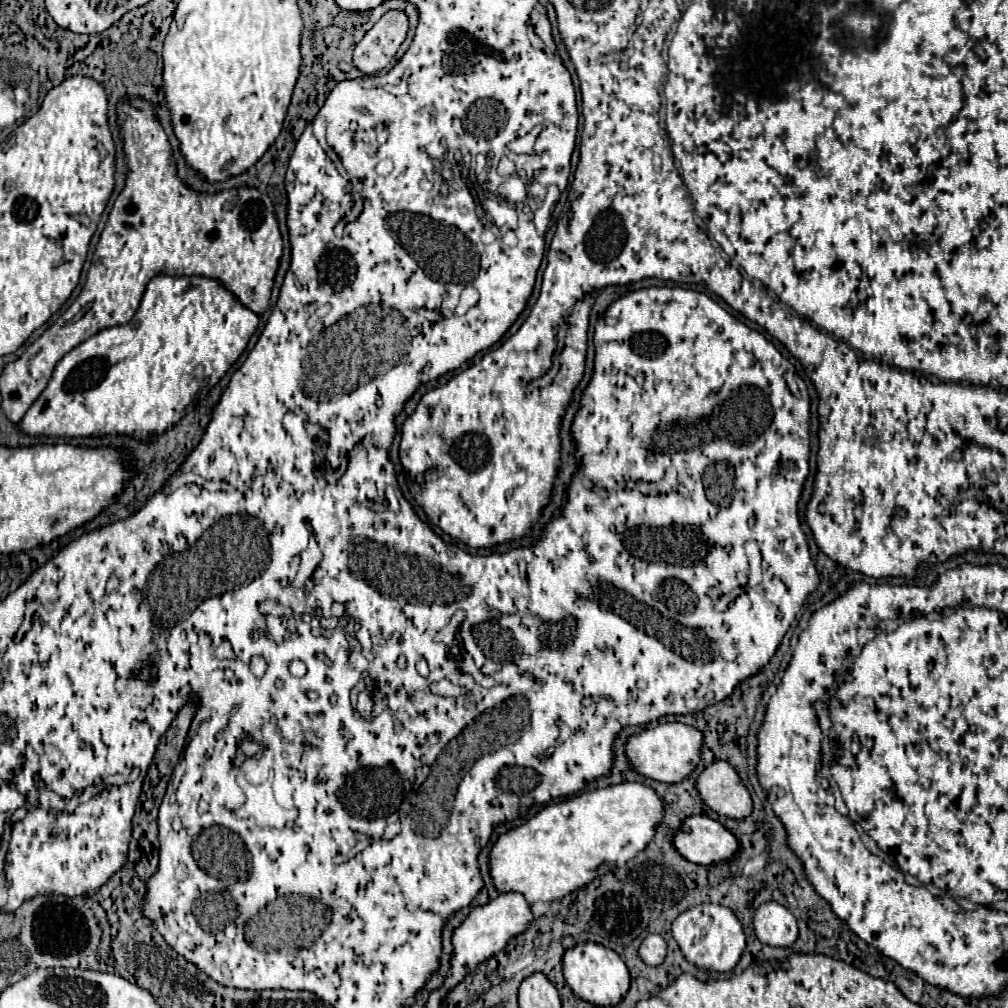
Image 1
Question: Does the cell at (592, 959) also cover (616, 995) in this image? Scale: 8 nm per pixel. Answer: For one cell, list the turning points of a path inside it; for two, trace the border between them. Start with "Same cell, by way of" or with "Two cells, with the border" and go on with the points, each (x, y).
Same cell, by way of (595, 957)

